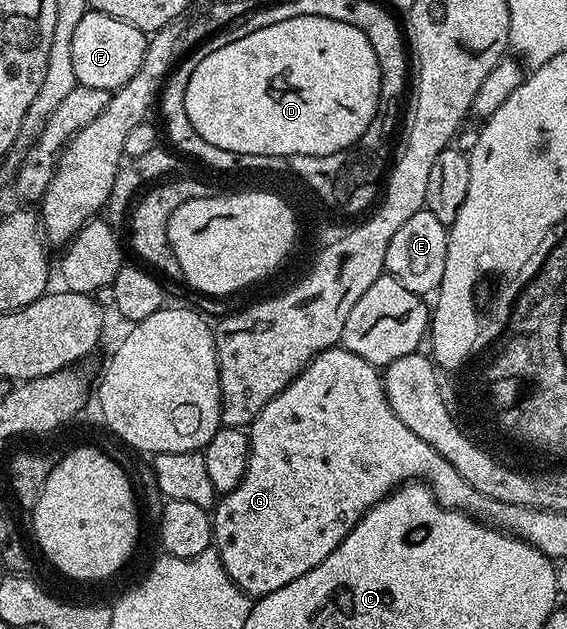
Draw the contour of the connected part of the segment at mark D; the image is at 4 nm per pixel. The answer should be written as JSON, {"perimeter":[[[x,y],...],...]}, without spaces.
{"perimeter":[[[297,16],[212,50],[192,70],[184,109],[204,142],[234,151],[237,156],[327,156],[352,147],[368,130],[378,112],[381,81],[376,50],[356,26],[332,18]]]}

